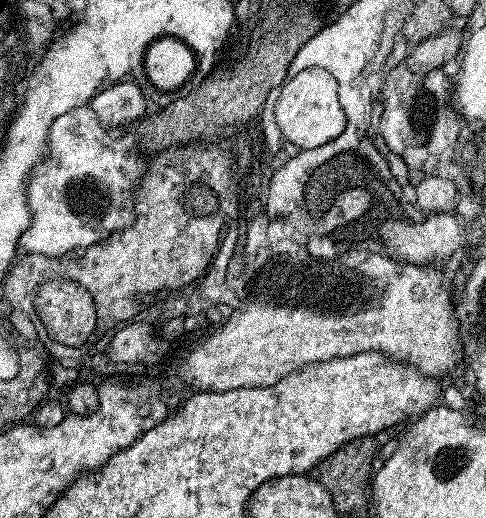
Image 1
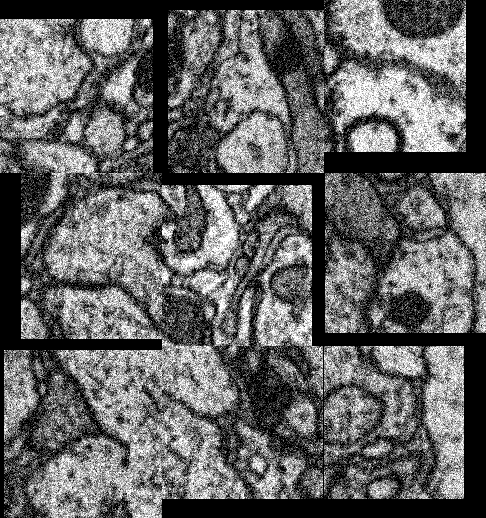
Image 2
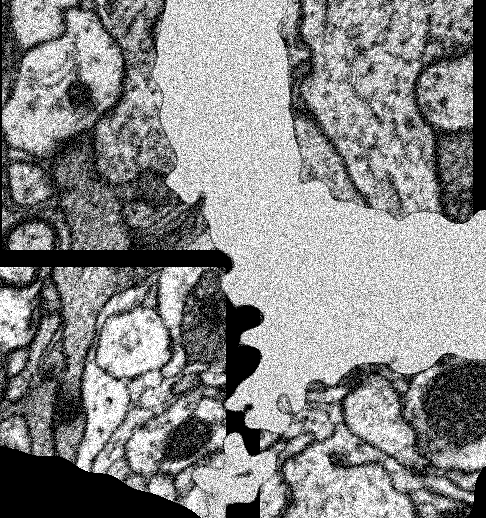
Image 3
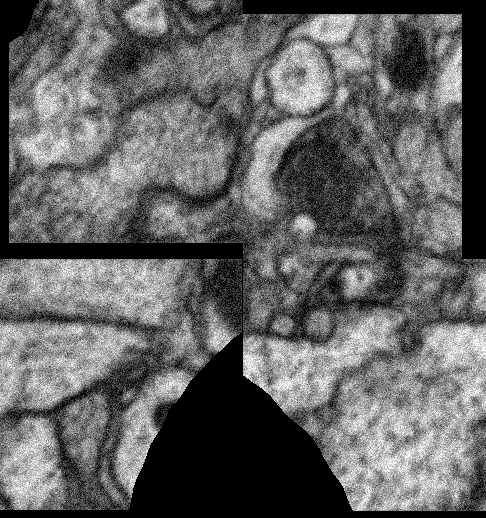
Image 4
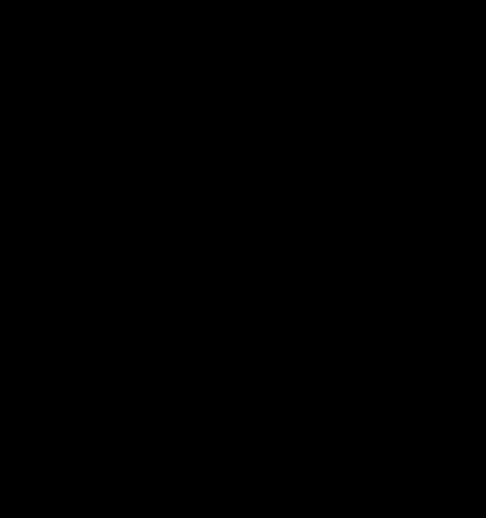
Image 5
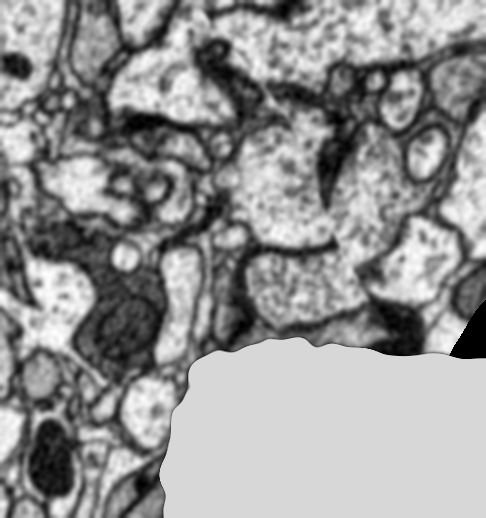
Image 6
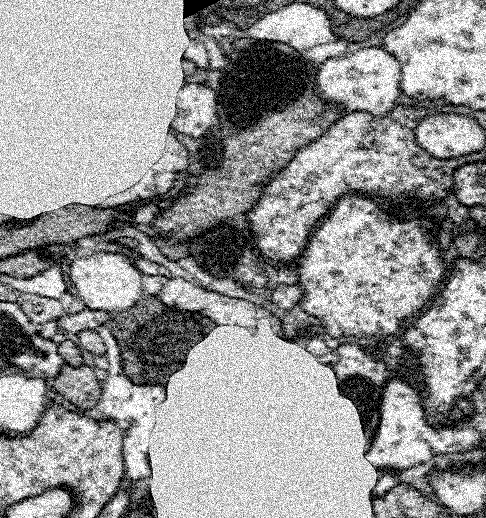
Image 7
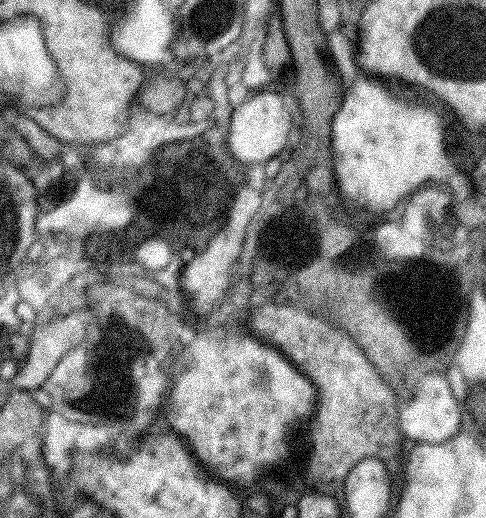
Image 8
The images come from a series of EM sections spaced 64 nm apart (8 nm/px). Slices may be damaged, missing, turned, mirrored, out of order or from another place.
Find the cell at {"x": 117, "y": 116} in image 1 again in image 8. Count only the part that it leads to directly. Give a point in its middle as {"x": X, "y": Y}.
{"x": 403, "y": 234}

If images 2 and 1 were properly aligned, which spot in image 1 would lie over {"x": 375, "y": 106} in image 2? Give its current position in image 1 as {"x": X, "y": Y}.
{"x": 184, "y": 29}

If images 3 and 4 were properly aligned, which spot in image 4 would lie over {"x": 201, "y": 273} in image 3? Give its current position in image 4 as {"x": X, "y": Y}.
{"x": 277, "y": 172}

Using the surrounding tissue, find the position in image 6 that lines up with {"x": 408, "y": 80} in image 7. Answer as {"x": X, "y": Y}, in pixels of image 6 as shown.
{"x": 454, "y": 213}

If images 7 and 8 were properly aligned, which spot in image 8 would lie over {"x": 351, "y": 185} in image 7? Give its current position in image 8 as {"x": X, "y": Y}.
{"x": 322, "y": 390}

